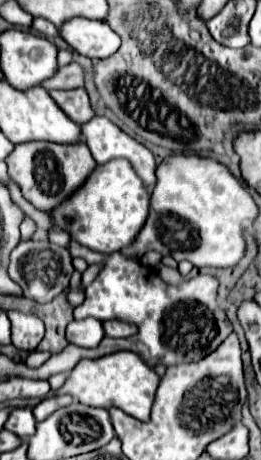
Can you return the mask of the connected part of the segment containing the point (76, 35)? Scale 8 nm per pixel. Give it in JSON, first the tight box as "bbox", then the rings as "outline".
{"bbox":[59,18,121,60],"outline":[[[71,18],[69,22],[65,22],[65,26],[61,26],[59,32],[75,52],[91,60],[109,58],[121,46],[121,38],[111,30],[107,22]]]}

